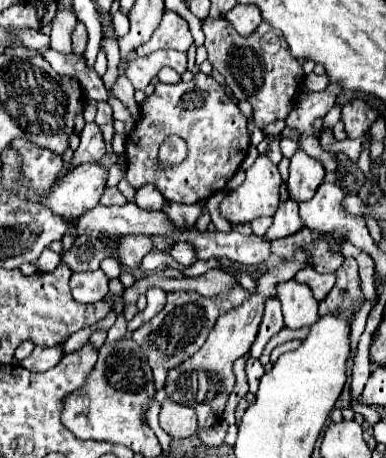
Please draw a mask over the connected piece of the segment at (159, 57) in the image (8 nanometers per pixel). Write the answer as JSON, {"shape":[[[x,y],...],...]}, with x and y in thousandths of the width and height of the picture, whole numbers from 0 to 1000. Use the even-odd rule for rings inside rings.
{"shape":[[[409,109],[373,127],[337,127],[326,135],[321,157],[352,197],[378,197],[389,175],[425,144],[440,144],[461,162],[477,162],[482,157],[482,118],[466,118],[456,109]]]}

